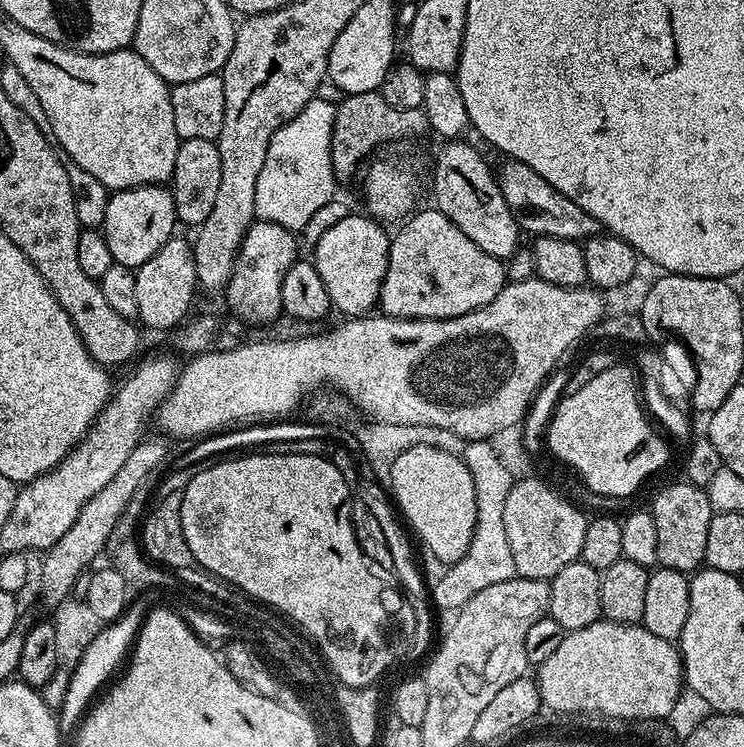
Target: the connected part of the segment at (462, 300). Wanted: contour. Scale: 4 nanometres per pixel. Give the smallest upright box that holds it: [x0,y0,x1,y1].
[378,206,506,320]

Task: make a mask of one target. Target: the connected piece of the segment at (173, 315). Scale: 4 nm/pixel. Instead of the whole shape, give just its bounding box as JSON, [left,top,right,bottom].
[135,238,198,332]

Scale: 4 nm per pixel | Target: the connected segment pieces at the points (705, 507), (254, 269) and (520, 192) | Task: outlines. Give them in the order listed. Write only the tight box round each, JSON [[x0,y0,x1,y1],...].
[[650,482,714,574],[226,219,298,324],[498,159,601,242]]

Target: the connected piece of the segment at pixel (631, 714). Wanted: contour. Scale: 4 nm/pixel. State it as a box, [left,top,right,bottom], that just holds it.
[535,618,684,720]

